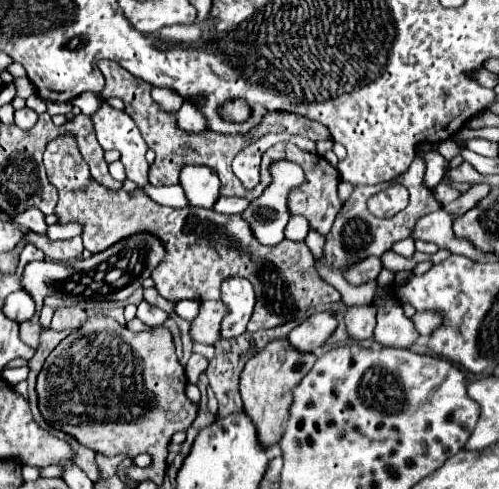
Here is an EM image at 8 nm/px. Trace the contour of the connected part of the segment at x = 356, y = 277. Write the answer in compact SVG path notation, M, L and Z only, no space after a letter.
M368 256L364 260L360 260L358 264L354 266L348 266L348 268L342 268L342 276L350 282L350 284L364 284L364 282L370 282L370 280L376 280L376 276L380 274L382 270L382 264L380 264L380 258L376 256Z

